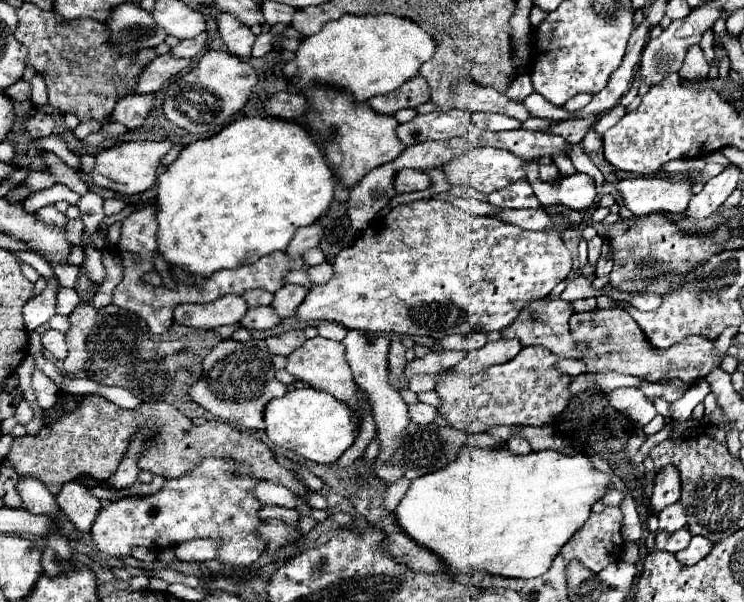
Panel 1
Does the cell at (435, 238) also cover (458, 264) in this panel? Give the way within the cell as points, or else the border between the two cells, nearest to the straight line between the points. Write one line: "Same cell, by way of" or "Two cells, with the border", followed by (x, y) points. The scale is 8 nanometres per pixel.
Same cell, by way of (450, 249)

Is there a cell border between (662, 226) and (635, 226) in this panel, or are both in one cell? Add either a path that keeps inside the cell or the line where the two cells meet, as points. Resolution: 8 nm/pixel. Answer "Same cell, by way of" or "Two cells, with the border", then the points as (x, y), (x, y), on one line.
Same cell, by way of (649, 228)

